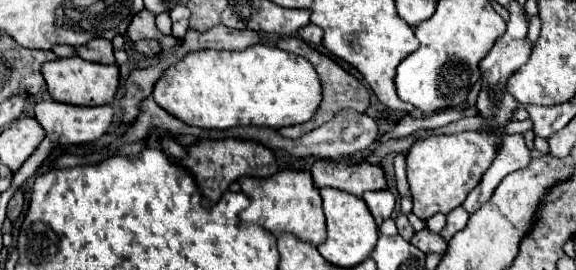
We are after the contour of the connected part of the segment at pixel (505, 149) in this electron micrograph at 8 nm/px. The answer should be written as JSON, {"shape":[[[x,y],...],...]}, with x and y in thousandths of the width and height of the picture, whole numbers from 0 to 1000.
{"shape":[[[887,496],[877,504],[866,548],[863,585],[856,593],[856,607],[849,615],[849,630],[842,637],[842,652],[835,659],[835,681],[828,696],[821,696],[811,726],[811,741],[804,748],[807,778],[814,793],[821,793],[828,770],[835,770],[856,719],[856,704],[866,689],[866,674],[894,637],[911,622],[922,600],[922,556],[911,541],[911,519],[905,496]]]}

